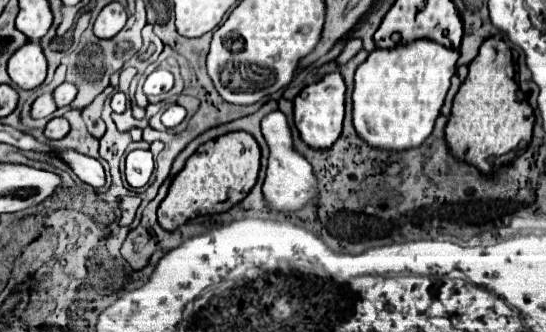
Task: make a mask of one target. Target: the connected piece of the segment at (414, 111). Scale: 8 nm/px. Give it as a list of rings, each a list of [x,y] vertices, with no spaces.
[[[418,39],[394,49],[376,49],[356,69],[354,127],[364,141],[384,149],[418,147],[434,129],[440,107],[456,73],[458,51],[430,39]]]

